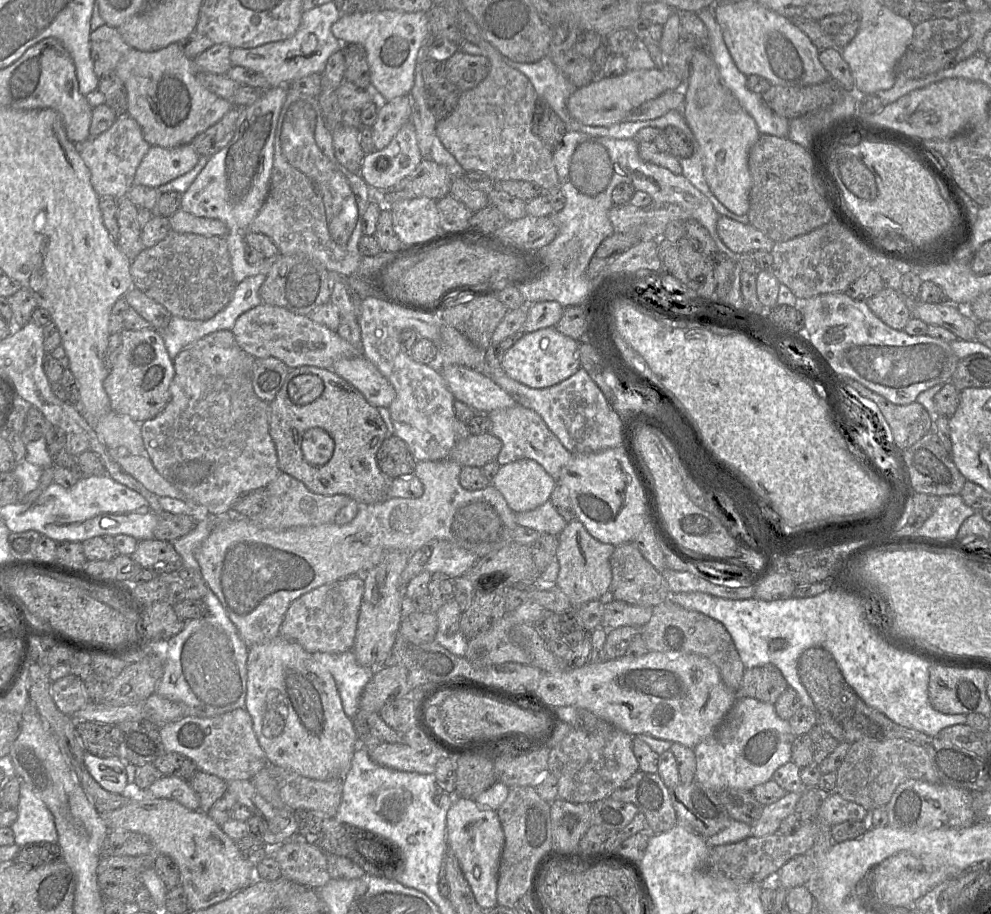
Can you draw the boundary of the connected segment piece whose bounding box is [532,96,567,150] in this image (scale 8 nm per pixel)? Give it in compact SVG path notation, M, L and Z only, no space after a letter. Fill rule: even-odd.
M538 96L532 116L532 132L551 150L561 143L567 132L561 118L546 101L538 99Z

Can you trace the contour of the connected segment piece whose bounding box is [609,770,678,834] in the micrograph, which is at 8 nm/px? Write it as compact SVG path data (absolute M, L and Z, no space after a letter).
M637 771L609 796L613 800L632 803L643 813L651 834L667 832L678 824L669 788L658 773Z

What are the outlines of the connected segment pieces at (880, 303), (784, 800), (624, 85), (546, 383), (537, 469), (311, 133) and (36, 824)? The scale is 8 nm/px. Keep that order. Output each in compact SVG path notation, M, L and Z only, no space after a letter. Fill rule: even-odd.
M883 288L866 302L874 315L893 329L904 330L912 318L905 296L900 291Z
M787 792L775 803L763 808L760 818L750 825L752 836L763 837L777 833L782 821L795 812L801 792Z
M669 69L627 70L616 77L598 76L587 85L577 88L567 100L570 115L589 126L608 127L622 122L625 117L643 103L655 99L667 91L681 90L683 78Z
M555 326L526 332L502 359L504 372L512 379L532 388L546 388L569 378L580 368L579 341L559 332Z
M520 459L501 465L491 484L502 494L507 505L514 513L533 510L550 500L557 481L532 459Z
M288 90L277 122L269 191L247 232L268 236L280 255L304 254L319 261L330 273L352 276L362 258L358 242L363 235L362 218L372 201L372 191L359 173L350 172L335 158L332 135L325 126L317 98Z
M21 782L18 816L11 825L14 843L19 847L31 842L58 843L58 833L52 813L26 784Z

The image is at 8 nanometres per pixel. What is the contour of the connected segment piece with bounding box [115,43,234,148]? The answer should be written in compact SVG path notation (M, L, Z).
M179 43L154 52L131 49L115 72L127 91L127 115L136 120L151 146L176 148L189 144L234 107L230 100L217 96L199 82L194 60L184 55Z

